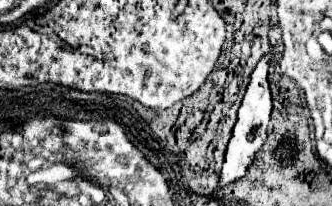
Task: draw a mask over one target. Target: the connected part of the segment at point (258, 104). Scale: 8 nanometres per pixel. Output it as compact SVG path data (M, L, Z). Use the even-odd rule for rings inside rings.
M270 53L264 55L256 69L250 75L250 83L246 89L246 95L242 99L242 105L238 109L238 121L234 125L230 143L228 143L228 151L226 151L226 161L220 173L220 187L238 181L240 177L246 175L250 163L254 161L256 151L262 147L262 143L266 141L266 127L270 121L270 111L272 111L272 97L270 97L270 89L268 89L268 61L270 61Z

